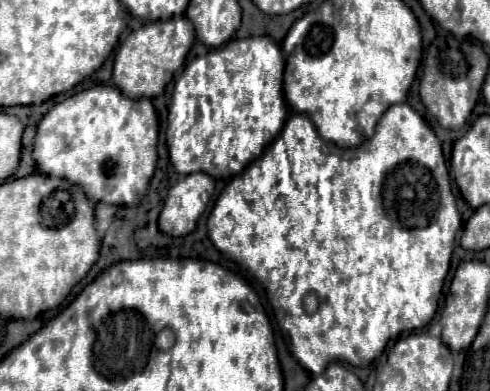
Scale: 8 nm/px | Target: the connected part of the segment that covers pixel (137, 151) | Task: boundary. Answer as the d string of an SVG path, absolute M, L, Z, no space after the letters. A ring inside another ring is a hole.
M95 85L49 109L37 127L33 159L41 173L81 185L93 203L105 201L109 205L135 205L143 197L157 165L157 135L157 115L149 99L129 99L115 85Z

